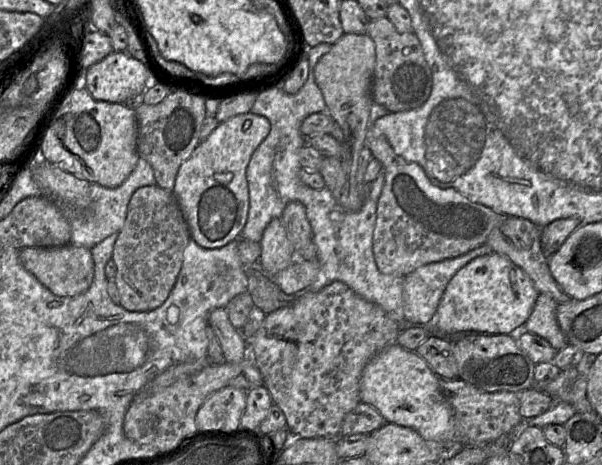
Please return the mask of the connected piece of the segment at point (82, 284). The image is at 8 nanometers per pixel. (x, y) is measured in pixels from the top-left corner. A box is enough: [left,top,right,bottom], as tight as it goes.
[19,244,94,297]

